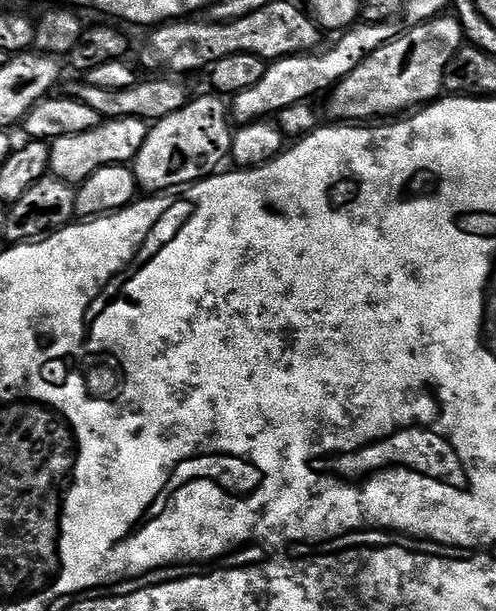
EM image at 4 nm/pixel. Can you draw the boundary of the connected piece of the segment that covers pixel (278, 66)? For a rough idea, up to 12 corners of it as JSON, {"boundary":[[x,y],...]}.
{"boundary":[[398,19],[356,22],[327,49],[270,61],[229,100],[236,125],[330,93]]}

